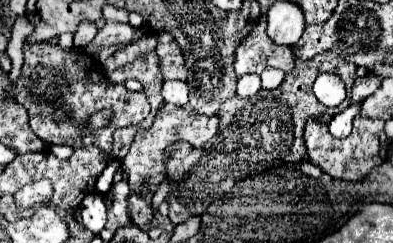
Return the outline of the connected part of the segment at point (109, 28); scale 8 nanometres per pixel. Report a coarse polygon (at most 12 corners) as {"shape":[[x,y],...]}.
{"shape":[[106,23],[96,33],[86,53],[96,57],[102,47],[130,43],[134,27]]}

